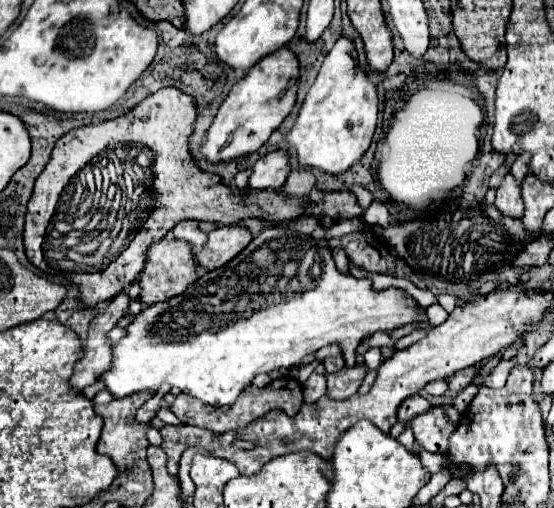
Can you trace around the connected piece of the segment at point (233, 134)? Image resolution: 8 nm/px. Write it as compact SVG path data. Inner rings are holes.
M280 48L270 56L264 56L250 72L232 86L230 94L222 102L208 134L200 146L200 152L208 162L232 162L256 152L270 134L280 126L296 102L298 90L298 60L288 48Z

